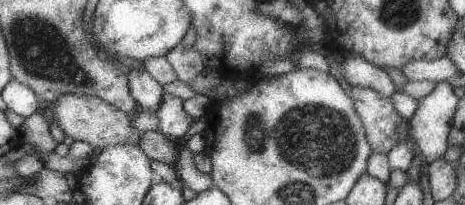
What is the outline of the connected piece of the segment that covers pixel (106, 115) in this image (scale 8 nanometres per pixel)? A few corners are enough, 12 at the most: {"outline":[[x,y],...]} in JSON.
{"outline":[[63,96],[48,117],[74,141],[139,145],[134,119],[97,96]]}

